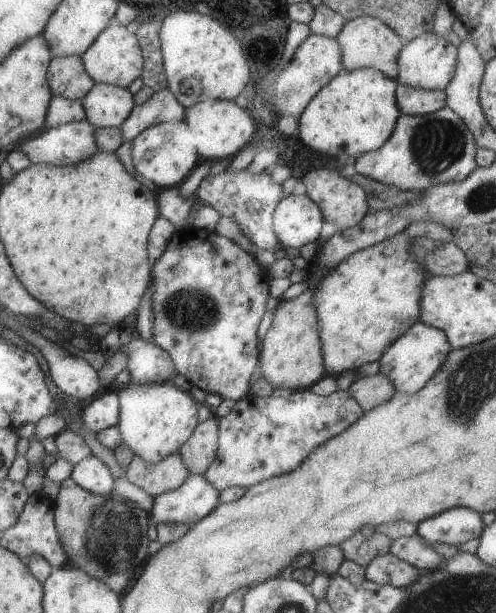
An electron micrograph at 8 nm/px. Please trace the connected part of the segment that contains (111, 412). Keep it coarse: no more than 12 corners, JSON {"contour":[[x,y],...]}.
{"contour":[[118,390],[95,399],[85,410],[84,426],[93,433],[120,420]]}

